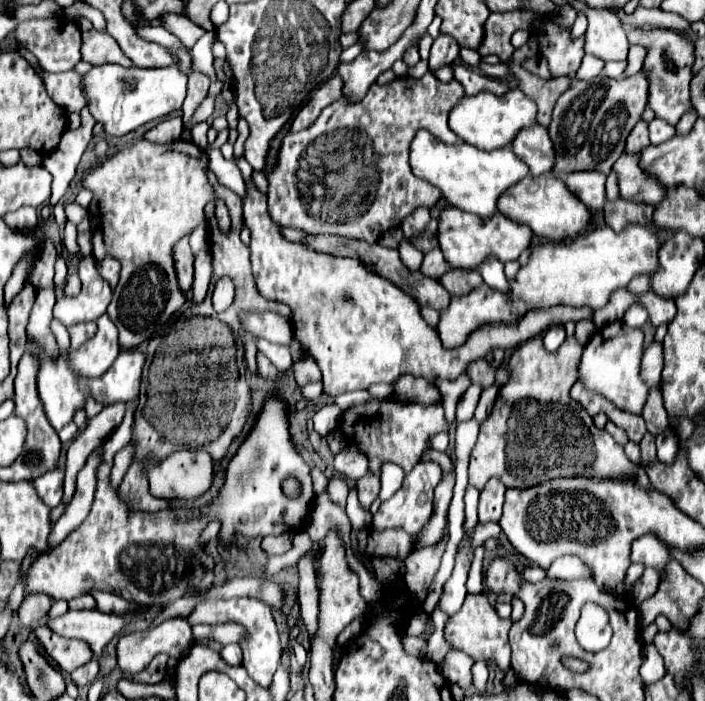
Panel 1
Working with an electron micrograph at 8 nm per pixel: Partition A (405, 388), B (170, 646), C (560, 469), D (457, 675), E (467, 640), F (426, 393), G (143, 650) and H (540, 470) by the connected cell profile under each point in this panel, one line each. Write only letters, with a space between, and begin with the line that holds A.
A F
B G
C H
D
E

